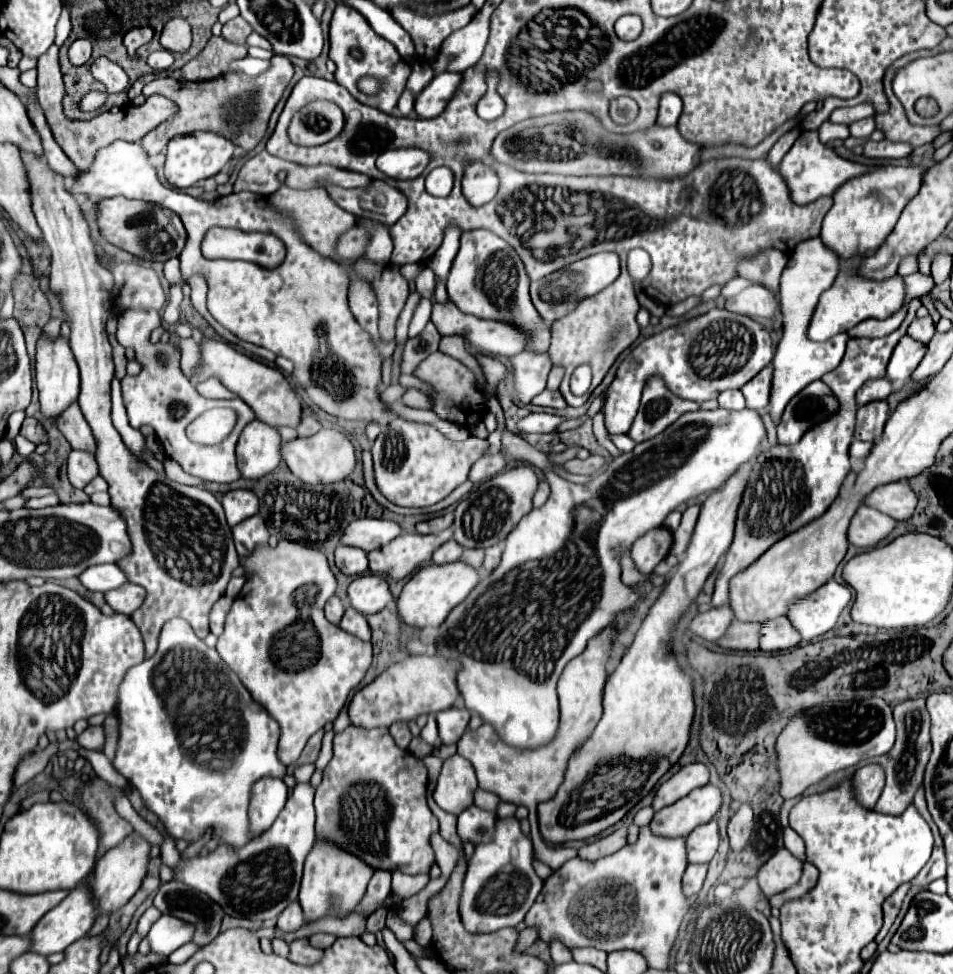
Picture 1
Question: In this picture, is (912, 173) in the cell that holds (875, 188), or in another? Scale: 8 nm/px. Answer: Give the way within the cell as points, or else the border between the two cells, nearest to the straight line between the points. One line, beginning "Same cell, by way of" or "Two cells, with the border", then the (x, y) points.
Same cell, by way of (894, 176)

